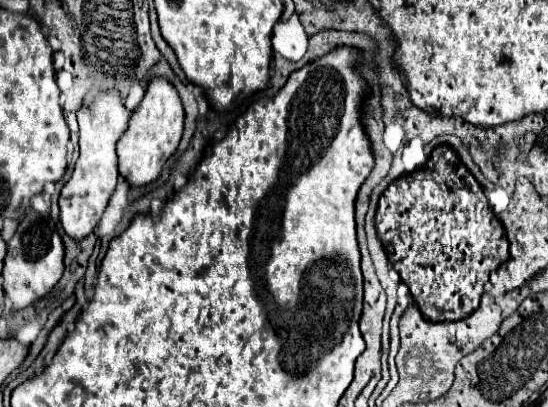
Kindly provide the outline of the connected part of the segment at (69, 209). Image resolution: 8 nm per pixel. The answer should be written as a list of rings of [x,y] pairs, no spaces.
[[[100,92],[90,110],[80,108],[78,124],[80,124],[80,156],[76,160],[72,178],[64,184],[60,192],[60,224],[64,232],[74,238],[86,238],[100,222],[104,208],[108,206],[110,196],[114,194],[118,182],[118,168],[116,168],[116,142],[128,128],[130,112],[124,106],[118,92]]]

